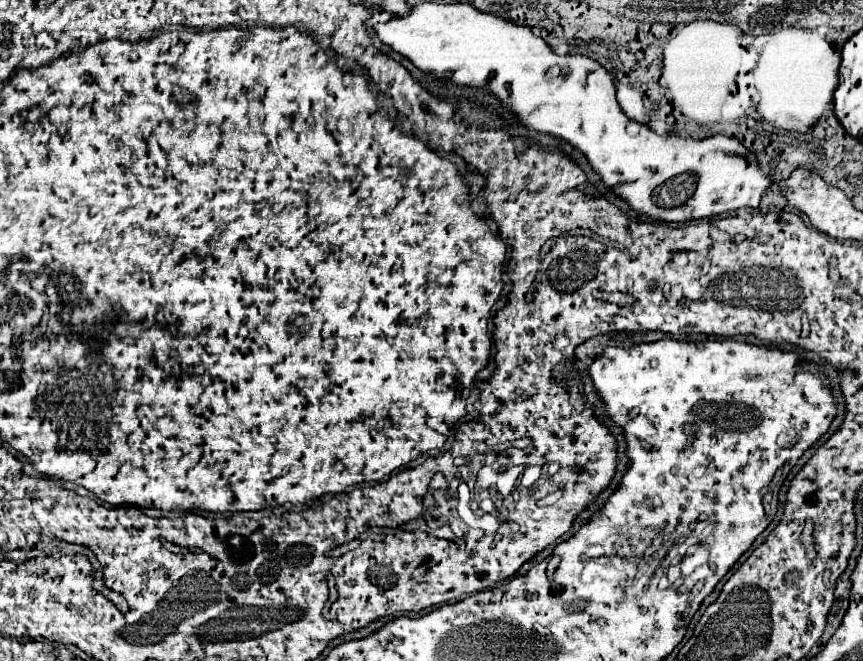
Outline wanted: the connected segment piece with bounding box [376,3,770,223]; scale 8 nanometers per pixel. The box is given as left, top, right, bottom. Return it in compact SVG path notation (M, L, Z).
M422 3L418 7L414 7L408 15L404 17L394 17L392 21L380 25L376 29L376 35L378 39L392 47L394 51L402 53L404 57L408 57L420 71L424 73L432 73L434 77L442 77L442 79L452 79L456 85L470 85L470 87L488 87L504 105L508 105L518 117L520 121L528 127L528 129L534 129L534 131L548 131L552 133L554 137L558 139L564 139L568 141L570 145L578 147L590 161L590 165L594 167L594 171L602 177L604 183L622 183L616 187L616 193L626 199L632 209L636 209L638 213L644 213L656 221L664 221L664 223L686 223L686 221L692 221L692 219L704 219L704 217L714 217L714 215L720 215L720 213L726 213L726 211L734 211L734 209L742 209L742 207L758 207L760 205L760 197L762 193L770 187L770 177L762 173L758 161L756 161L756 155L746 149L738 139L732 139L732 137L726 137L726 135L714 135L714 137L706 137L706 139L692 139L692 137L680 137L676 133L668 133L668 135L658 135L656 131L652 131L648 125L642 125L638 131L632 133L632 121L626 117L626 113L620 109L618 101L616 101L616 87L614 87L614 79L612 75L594 59L590 57L582 57L582 55L556 55L550 51L550 47L546 45L546 41L542 37L536 37L530 27L526 25L518 25L510 19L504 19L504 17L498 17L498 15L492 15L492 13L482 13L478 11L474 5L468 5L468 3L456 3L456 5L440 5L440 3Z

